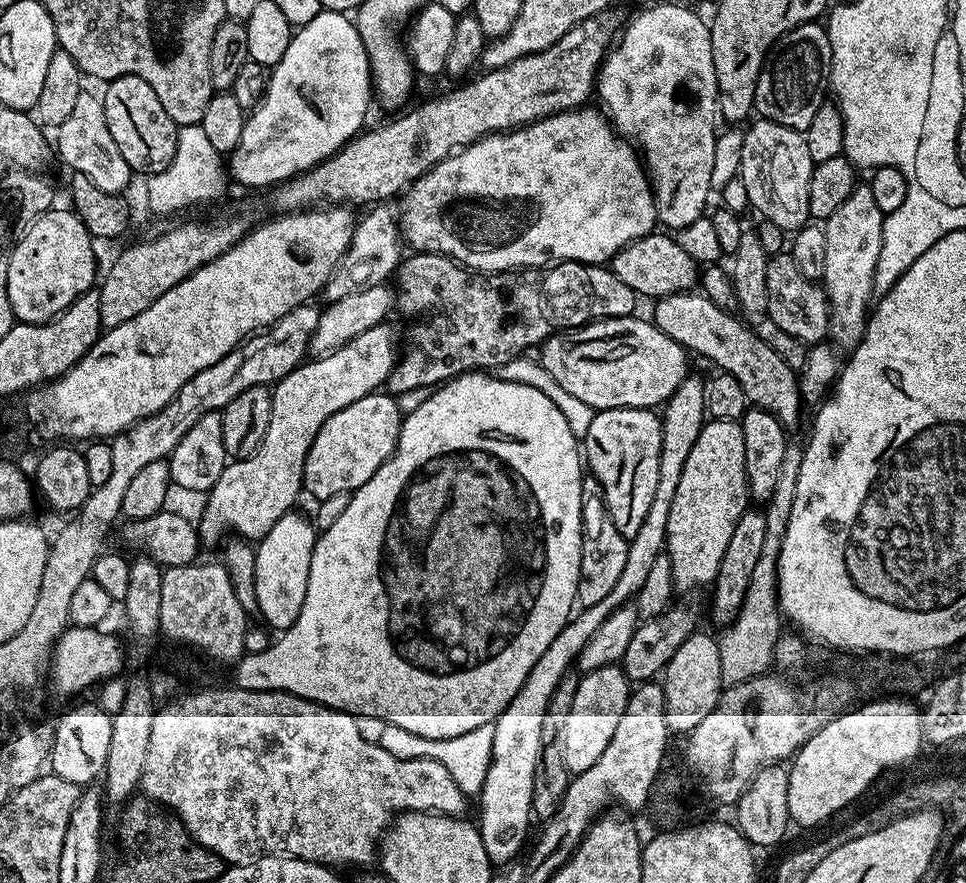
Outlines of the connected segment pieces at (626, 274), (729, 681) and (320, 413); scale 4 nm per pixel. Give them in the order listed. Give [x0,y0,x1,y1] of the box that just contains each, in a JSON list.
[[610,230,698,298],[719,442,803,687],[198,324,398,545]]

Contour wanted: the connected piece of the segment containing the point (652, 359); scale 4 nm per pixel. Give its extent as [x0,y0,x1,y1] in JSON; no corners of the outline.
[538,315,689,410]

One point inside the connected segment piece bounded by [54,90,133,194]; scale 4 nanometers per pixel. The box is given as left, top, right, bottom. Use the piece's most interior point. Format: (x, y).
(83, 141)

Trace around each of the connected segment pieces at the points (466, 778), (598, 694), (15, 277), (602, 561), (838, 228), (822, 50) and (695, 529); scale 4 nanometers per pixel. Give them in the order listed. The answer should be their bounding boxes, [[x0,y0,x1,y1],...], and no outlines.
[[378,724,493,796],[558,666,630,774],[8,211,98,324],[576,483,629,609],[822,186,885,350],[755,22,832,133],[666,419,750,593]]

